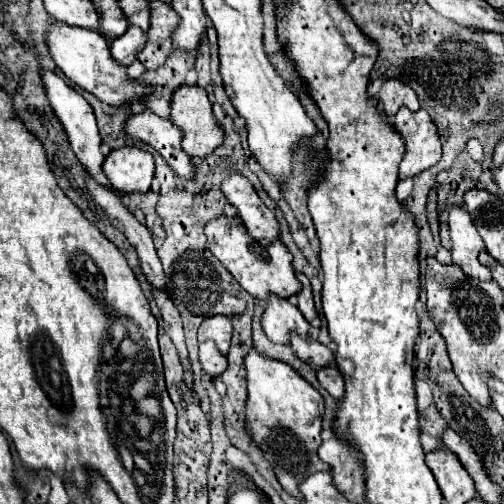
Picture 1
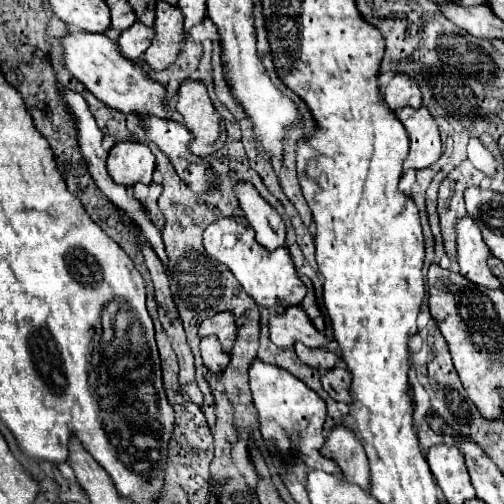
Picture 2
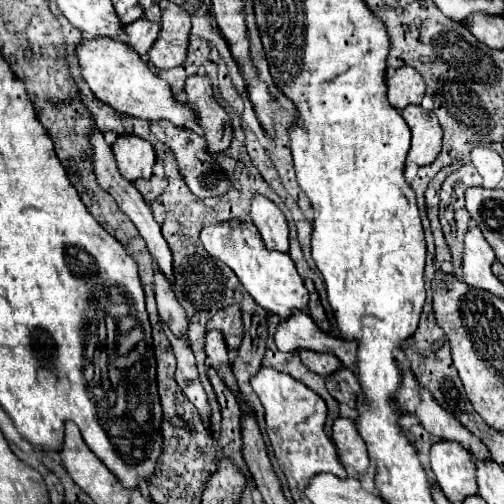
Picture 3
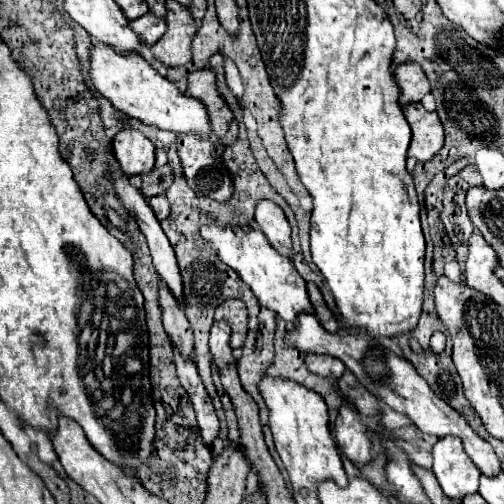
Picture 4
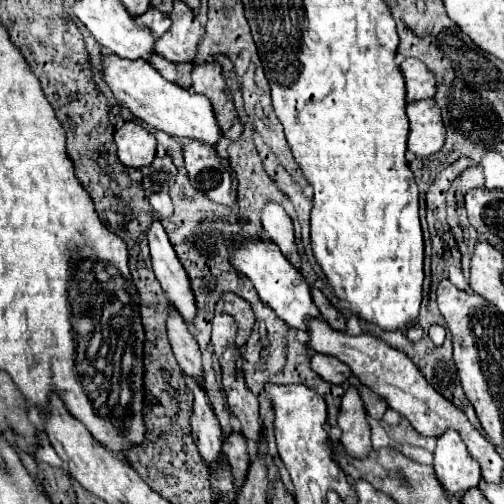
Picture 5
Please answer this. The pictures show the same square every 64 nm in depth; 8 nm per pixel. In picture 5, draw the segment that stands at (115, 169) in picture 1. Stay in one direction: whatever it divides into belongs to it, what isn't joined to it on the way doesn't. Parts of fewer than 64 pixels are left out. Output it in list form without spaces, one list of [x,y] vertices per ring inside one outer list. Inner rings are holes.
[[[124,122],[114,134],[114,142],[120,162],[128,168],[148,166],[156,156],[156,138],[136,122]]]

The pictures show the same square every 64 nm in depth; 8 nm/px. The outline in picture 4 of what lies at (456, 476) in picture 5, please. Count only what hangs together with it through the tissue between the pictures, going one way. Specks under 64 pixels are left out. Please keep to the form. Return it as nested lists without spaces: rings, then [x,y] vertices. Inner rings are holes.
[[[456,436],[440,438],[434,448],[434,466],[432,472],[436,474],[442,490],[452,500],[462,500],[466,494],[478,492],[478,478],[482,472],[464,452],[462,440]]]

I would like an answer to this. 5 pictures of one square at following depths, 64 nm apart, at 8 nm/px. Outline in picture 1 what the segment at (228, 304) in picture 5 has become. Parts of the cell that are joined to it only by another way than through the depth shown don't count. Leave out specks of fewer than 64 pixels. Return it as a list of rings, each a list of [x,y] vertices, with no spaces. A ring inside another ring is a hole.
[[[212,316],[206,318],[198,328],[198,342],[214,340],[222,354],[228,352],[232,338],[232,322],[226,316]]]

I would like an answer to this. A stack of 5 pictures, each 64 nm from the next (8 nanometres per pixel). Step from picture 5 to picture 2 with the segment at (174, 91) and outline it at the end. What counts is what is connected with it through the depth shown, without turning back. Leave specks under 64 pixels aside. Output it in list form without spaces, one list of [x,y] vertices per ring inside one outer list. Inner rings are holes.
[[[70,32],[62,40],[64,46],[64,64],[66,68],[106,106],[120,112],[134,112],[140,116],[160,116],[172,118],[166,110],[166,88],[152,80],[136,62],[128,60],[114,40],[106,34],[90,34],[90,32]]]

